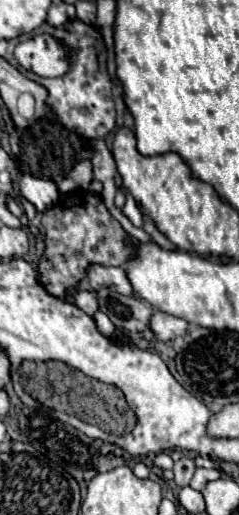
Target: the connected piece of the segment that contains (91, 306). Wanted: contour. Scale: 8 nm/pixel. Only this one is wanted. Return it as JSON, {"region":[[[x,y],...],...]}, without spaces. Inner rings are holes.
{"region":[[[75,289],[75,291],[73,291],[73,299],[75,299],[75,305],[77,305],[81,311],[85,311],[87,315],[93,315],[93,313],[99,309],[99,303],[97,303],[97,299],[95,299],[95,293]]]}

